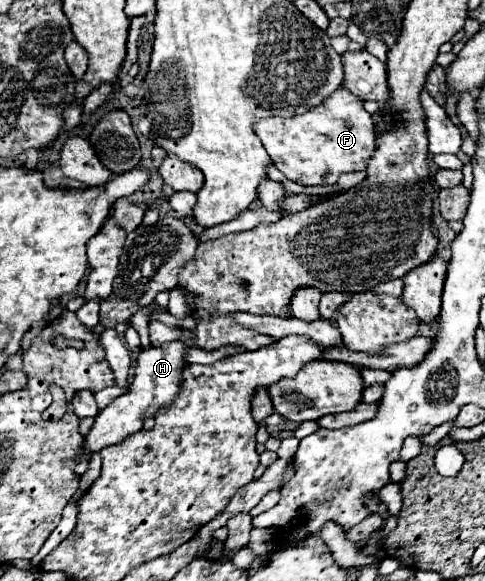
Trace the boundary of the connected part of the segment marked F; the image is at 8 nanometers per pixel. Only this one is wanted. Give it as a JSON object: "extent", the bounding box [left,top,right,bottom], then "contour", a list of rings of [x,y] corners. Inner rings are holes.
{"extent":[255,87,375,185],"contour":[[[339,87],[321,105],[297,117],[269,117],[255,125],[273,165],[299,185],[333,185],[341,173],[363,171],[375,151],[373,115],[363,109],[363,101]]]}

